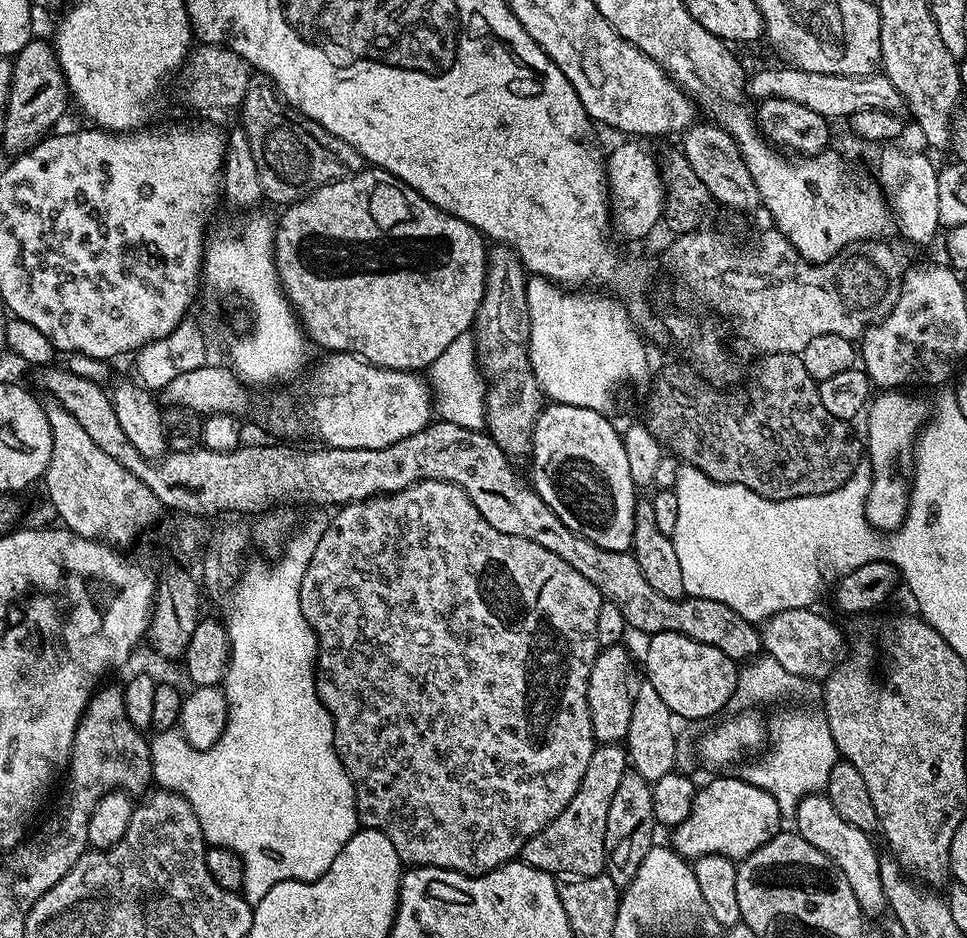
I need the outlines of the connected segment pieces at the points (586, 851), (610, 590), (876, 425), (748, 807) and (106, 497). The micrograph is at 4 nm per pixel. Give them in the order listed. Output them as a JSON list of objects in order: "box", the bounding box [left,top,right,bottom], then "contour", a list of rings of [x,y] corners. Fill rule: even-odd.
[{"box":[522,744,626,878],"contour":[[[606,744],[597,747],[590,758],[590,764],[586,766],[586,772],[580,783],[580,788],[570,798],[570,802],[562,810],[562,814],[555,816],[540,833],[527,840],[522,853],[523,863],[531,868],[540,868],[544,872],[559,874],[569,872],[572,878],[596,878],[601,875],[604,864],[606,868],[606,853],[604,850],[604,834],[606,832],[606,810],[610,808],[610,802],[614,798],[614,790],[622,782],[626,771],[626,752],[620,744]]]},{"box":[596,550,762,662],"contour":[[[606,550],[606,556],[612,560],[616,558],[616,584],[599,584],[596,588],[601,597],[607,598],[611,603],[617,604],[624,615],[625,623],[632,628],[649,634],[654,632],[681,632],[688,636],[695,637],[698,641],[704,641],[712,646],[718,646],[731,660],[737,662],[747,661],[755,657],[761,651],[762,645],[760,635],[748,626],[749,621],[737,614],[733,608],[725,604],[713,602],[712,604],[690,604],[686,598],[671,600],[662,594],[655,592],[646,578],[643,576],[635,559],[618,560],[620,552]],[[618,562],[626,564],[628,576],[618,576]]]},{"box":[864,390,926,534],"contour":[[[884,390],[880,394],[880,397],[877,395],[871,401],[866,412],[868,460],[872,463],[874,480],[872,485],[866,488],[864,517],[874,529],[888,534],[899,528],[908,508],[910,484],[907,477],[903,477],[896,467],[900,460],[907,461],[913,451],[914,441],[926,420],[926,404],[912,396],[903,396],[905,393],[900,390]]]},{"box":[671,776,768,862],"contour":[[[728,776],[725,780],[712,780],[697,791],[688,815],[671,829],[671,847],[681,858],[724,856],[733,862],[745,860],[768,840],[768,808],[768,796],[744,779]]]},{"box":[42,406,126,538],"contour":[[[53,406],[47,409],[47,417],[50,427],[52,427],[53,454],[49,466],[52,468],[52,476],[45,473],[42,477],[43,487],[52,484],[52,490],[46,496],[56,496],[56,502],[51,506],[54,508],[58,504],[72,504],[72,512],[64,512],[59,519],[63,527],[69,532],[75,532],[78,536],[89,538],[100,538],[108,535],[108,528],[116,528],[120,520],[116,516],[104,516],[104,508],[112,508],[116,500],[120,500],[120,492],[116,492],[116,480],[124,480],[126,470],[114,458],[105,456],[105,454],[90,440],[90,436],[80,431],[77,422],[61,406]]]}]

